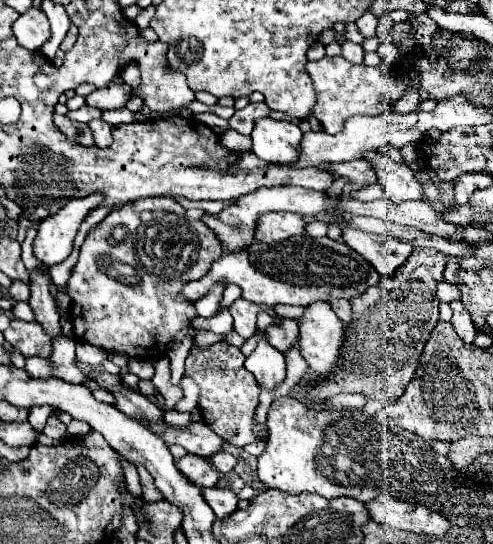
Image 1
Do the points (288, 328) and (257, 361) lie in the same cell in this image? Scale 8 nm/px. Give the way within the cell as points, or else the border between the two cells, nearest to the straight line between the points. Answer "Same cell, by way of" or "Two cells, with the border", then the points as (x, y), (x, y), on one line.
Two cells, with the border (265, 332), (267, 334), (269, 343), (271, 345), (274, 345), (285, 357)

